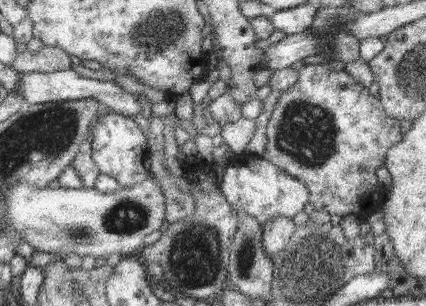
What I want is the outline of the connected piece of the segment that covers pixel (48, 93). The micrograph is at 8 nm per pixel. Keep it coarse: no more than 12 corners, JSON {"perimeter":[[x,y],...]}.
{"perimeter":[[72,69],[19,73],[27,104],[96,99],[135,118],[136,94],[115,81],[80,77]]}

